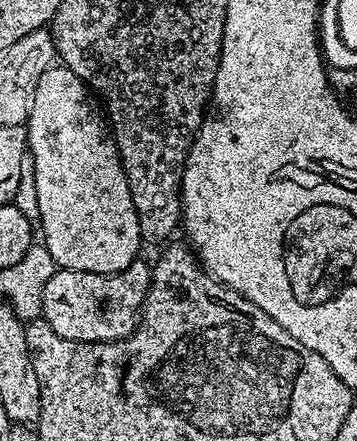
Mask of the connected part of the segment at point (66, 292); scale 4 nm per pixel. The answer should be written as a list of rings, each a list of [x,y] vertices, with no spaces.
[[[143,261],[113,275],[57,269],[42,289],[40,314],[58,337],[79,343],[111,343],[136,328],[151,280],[151,266]]]

